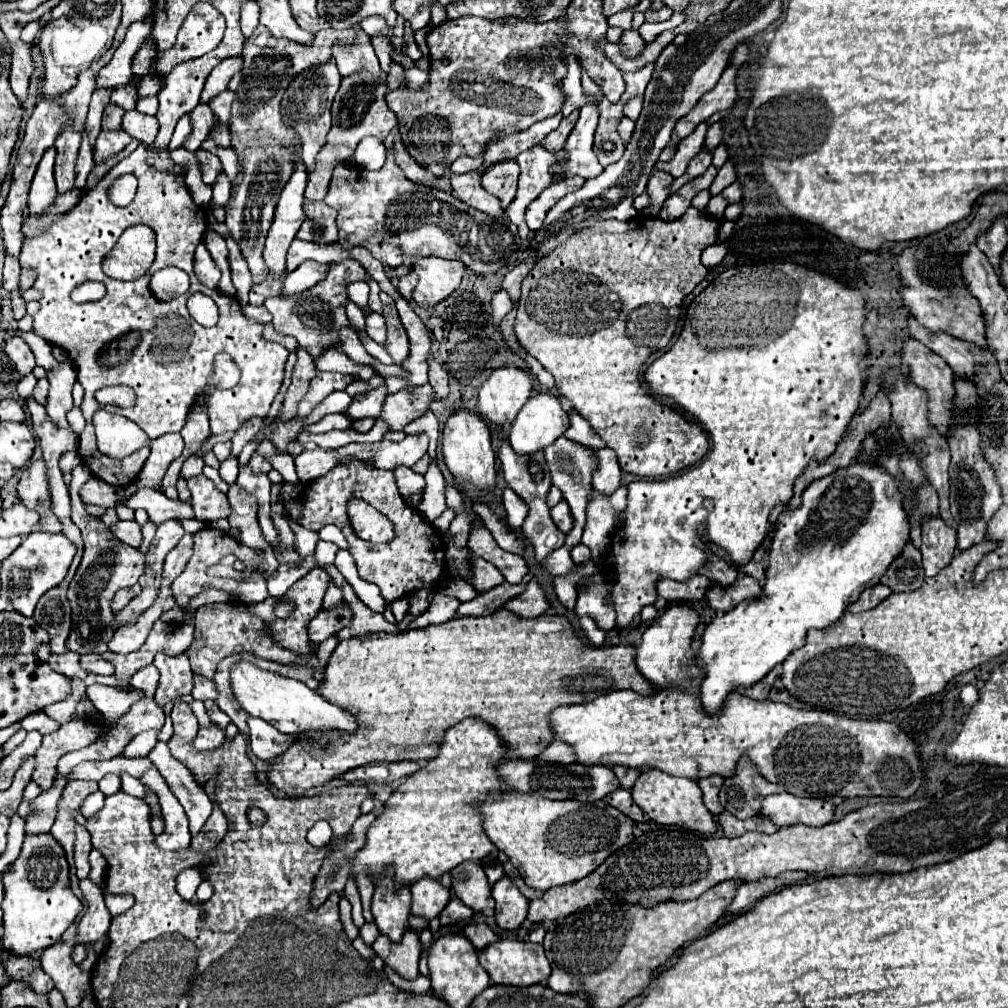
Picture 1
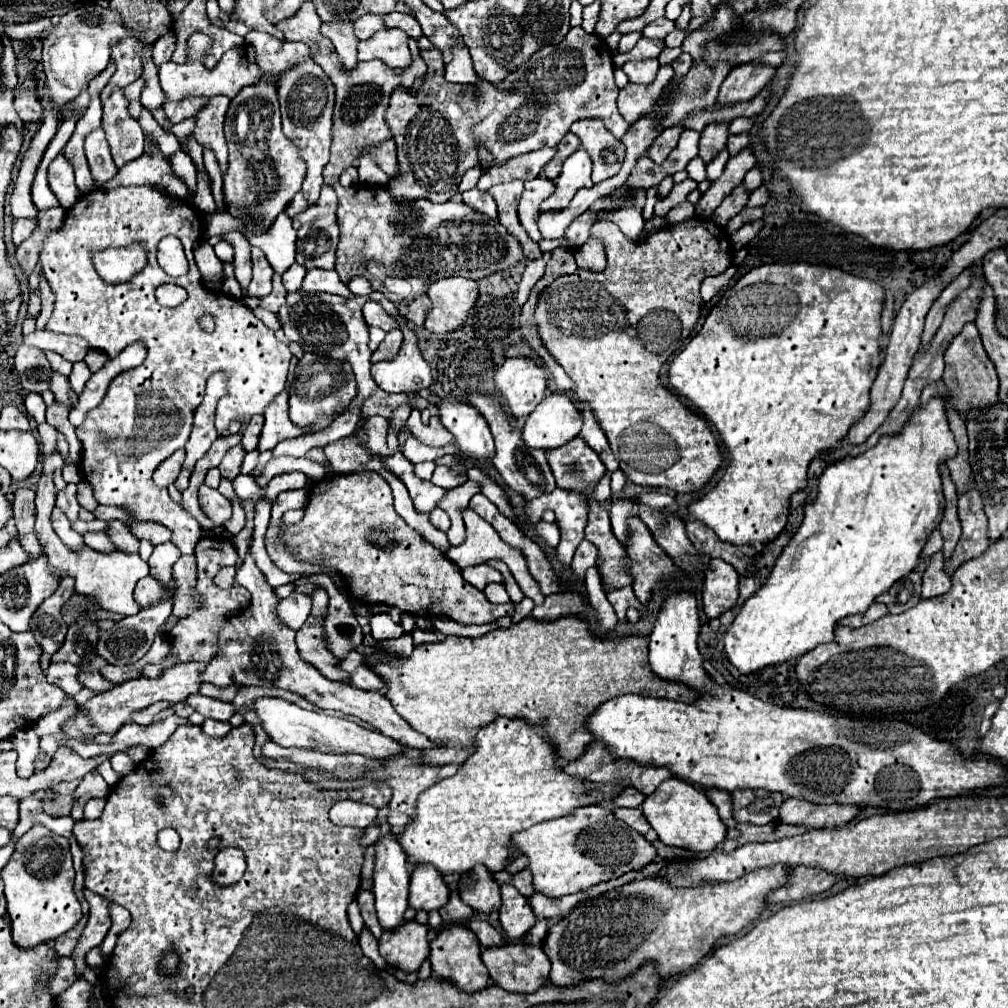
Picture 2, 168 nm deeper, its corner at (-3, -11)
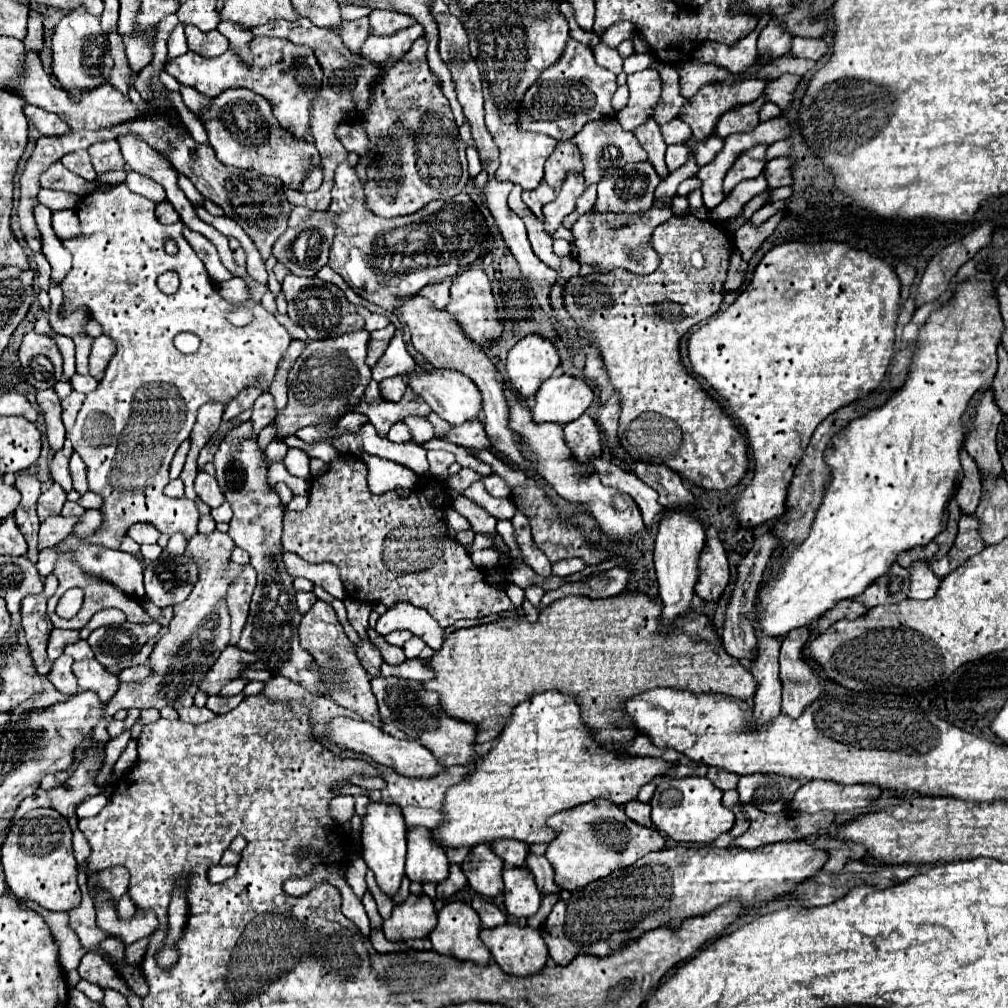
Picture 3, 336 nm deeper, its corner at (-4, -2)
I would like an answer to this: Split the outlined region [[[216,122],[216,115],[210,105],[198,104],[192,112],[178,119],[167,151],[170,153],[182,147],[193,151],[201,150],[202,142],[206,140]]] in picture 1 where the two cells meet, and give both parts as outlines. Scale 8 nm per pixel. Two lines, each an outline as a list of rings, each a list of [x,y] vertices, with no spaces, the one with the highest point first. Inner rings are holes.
[[[198,104],[192,112],[190,112],[192,120],[192,131],[188,139],[184,142],[184,148],[189,150],[201,150],[201,145],[210,129],[216,125],[217,118],[214,111],[210,109],[210,105]]]
[[[190,113],[184,114],[178,119],[175,130],[173,132],[172,139],[167,146],[167,151],[173,152],[177,148],[182,148],[184,142],[189,138],[192,131],[192,120]]]

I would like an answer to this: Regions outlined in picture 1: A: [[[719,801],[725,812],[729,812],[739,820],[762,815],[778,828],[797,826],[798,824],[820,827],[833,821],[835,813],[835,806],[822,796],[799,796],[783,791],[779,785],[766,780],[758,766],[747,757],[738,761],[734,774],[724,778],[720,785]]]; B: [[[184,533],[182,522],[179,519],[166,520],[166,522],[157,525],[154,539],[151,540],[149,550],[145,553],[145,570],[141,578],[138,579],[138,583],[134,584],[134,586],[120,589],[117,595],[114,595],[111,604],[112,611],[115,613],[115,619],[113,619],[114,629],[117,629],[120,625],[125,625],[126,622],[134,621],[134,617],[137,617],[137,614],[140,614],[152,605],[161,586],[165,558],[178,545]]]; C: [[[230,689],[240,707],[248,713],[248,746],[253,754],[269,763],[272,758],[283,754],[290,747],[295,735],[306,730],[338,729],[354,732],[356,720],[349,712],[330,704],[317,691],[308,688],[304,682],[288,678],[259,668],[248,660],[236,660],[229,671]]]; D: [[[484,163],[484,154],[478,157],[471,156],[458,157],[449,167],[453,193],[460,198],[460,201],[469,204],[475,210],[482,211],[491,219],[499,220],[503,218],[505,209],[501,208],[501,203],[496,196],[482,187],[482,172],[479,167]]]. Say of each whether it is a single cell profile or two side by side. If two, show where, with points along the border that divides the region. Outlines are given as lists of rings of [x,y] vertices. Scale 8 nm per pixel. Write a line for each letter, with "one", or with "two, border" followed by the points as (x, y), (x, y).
A: two, border (781, 789), (768, 795), (761, 802), (758, 810), (759, 814)
B: two, border (139, 582), (141, 587), (140, 593), (121, 609), (114, 612)
C: two, border (249, 715), (260, 717), (279, 731), (294, 735)
D: two, border (478, 169), (464, 172), (450, 173)

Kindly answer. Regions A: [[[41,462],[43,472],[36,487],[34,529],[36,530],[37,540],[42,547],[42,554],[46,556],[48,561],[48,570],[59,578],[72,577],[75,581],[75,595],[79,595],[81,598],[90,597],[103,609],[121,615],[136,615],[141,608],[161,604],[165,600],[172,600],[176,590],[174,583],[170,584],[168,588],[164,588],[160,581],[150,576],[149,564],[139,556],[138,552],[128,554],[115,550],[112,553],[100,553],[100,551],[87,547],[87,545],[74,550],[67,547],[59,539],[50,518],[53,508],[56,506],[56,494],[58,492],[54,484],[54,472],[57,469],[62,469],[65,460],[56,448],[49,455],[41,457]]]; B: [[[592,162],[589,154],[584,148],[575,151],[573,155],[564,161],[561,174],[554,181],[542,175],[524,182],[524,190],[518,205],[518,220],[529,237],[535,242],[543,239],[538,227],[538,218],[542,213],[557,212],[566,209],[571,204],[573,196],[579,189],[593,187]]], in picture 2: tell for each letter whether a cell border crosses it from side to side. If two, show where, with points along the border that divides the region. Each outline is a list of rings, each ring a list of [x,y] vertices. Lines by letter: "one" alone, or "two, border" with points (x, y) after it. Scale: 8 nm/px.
A: two, border (149, 576), (143, 577), (133, 590), (134, 599), (142, 607)
B: two, border (554, 181), (553, 192), (539, 205), (540, 213)

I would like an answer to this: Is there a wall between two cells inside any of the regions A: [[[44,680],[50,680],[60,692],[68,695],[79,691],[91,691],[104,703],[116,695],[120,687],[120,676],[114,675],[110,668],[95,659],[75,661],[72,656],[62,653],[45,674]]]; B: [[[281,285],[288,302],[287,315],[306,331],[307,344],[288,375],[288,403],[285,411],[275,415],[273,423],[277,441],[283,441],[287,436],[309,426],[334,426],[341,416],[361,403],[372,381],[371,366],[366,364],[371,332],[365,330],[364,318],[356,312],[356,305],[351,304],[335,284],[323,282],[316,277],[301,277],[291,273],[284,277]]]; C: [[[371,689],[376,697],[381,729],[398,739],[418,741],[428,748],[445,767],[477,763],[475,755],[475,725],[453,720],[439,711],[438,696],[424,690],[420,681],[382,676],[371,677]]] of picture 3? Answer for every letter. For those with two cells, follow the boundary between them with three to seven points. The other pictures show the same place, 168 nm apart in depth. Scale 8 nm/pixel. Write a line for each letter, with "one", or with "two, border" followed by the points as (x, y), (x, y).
A: two, border (75, 661), (72, 664), (72, 671), (79, 690)
B: two, border (364, 329), (347, 331), (342, 335), (325, 339), (307, 341)
C: one

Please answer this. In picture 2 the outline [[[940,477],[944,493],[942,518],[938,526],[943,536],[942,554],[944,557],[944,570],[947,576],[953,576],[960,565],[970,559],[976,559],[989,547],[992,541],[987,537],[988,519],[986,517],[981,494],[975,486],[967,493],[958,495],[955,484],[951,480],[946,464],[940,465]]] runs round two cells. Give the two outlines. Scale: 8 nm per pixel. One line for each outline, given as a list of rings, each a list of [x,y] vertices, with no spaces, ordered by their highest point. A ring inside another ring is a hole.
[[[946,464],[940,465],[940,477],[944,493],[944,512],[942,512],[942,518],[938,528],[944,542],[942,554],[944,560],[948,560],[952,557],[953,551],[957,546],[962,528],[958,519],[958,494]]]
[[[975,486],[967,493],[958,495],[958,519],[962,532],[952,557],[944,560],[947,576],[953,576],[966,561],[979,557],[992,542],[987,537],[988,519],[981,494]]]

